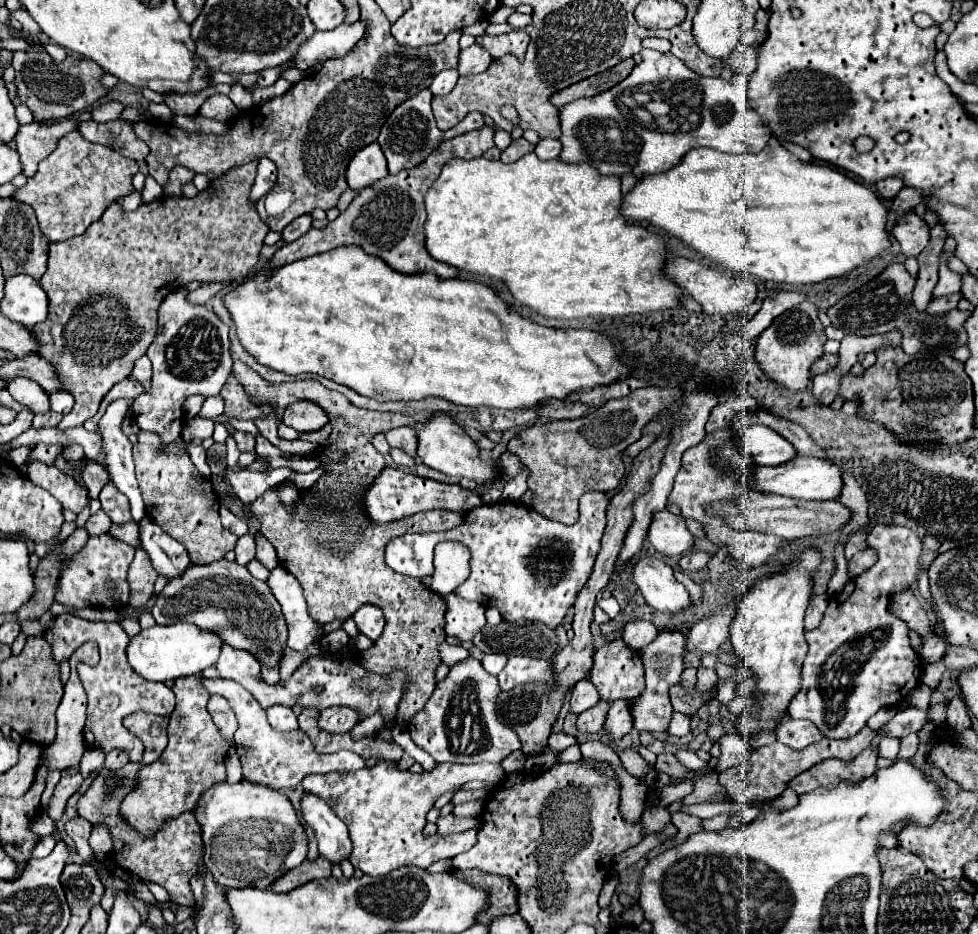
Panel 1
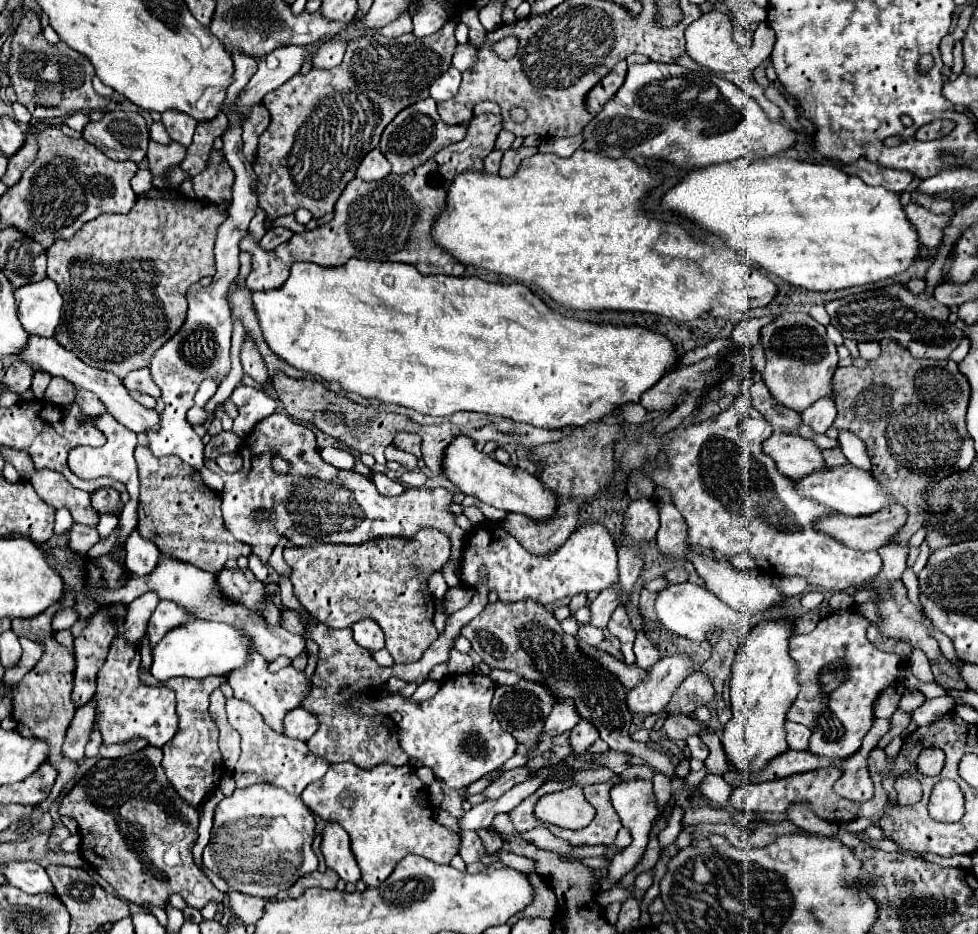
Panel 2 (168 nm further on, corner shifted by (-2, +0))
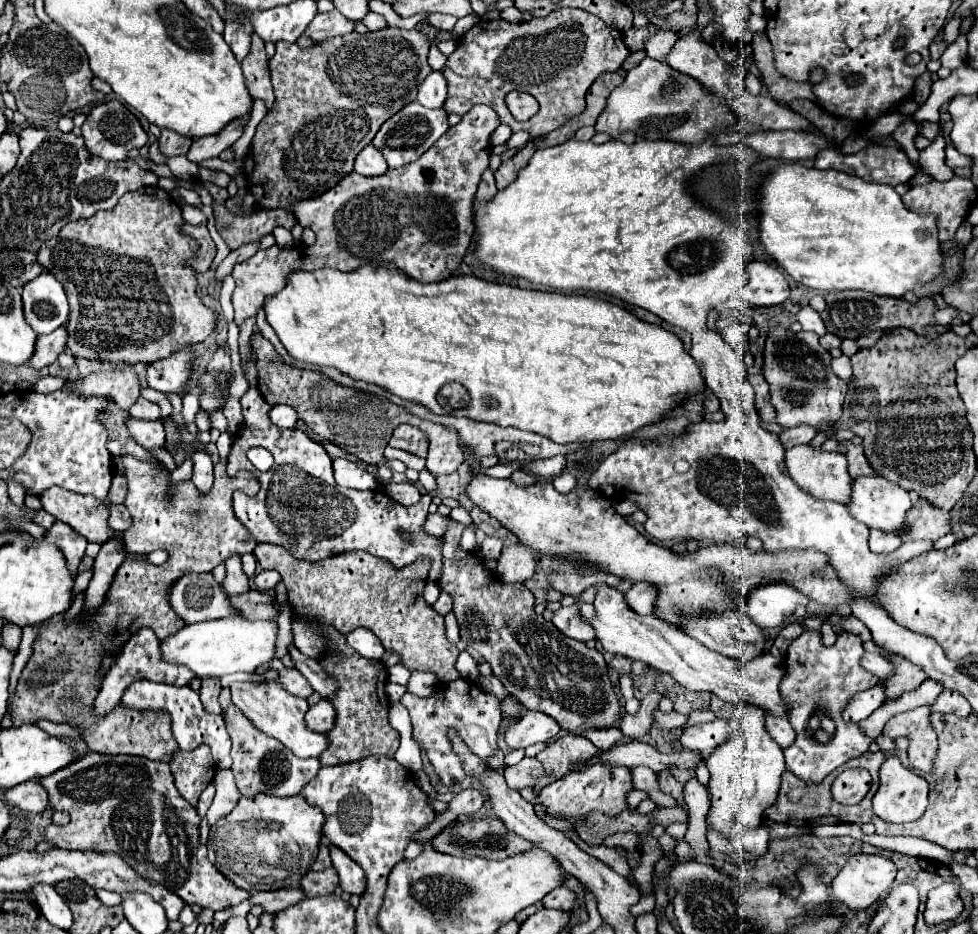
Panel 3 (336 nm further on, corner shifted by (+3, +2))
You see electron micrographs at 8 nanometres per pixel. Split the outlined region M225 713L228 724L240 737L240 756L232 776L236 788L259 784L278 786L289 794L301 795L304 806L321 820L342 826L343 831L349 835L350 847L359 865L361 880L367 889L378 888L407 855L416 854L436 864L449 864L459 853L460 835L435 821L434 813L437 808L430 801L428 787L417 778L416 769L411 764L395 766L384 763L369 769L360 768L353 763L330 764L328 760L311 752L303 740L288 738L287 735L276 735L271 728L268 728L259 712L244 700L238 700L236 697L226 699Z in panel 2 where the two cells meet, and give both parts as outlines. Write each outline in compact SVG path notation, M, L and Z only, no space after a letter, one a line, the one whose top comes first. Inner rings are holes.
M236 697L226 699L225 713L228 724L238 732L240 737L240 756L234 767L234 782L236 788L259 784L278 786L289 794L301 795L309 784L319 780L329 770L329 761L311 752L306 742L287 735L276 735L268 728L255 708L248 702Z
M353 763L330 764L327 773L309 784L301 794L302 803L311 812L326 823L339 824L349 835L350 847L359 865L361 880L367 889L378 888L393 873L400 860L407 855L416 854L436 864L449 864L459 853L460 835L435 821L434 813L437 808L432 805L428 787L417 778L415 770L408 763L404 766L384 763L369 769L360 768Z

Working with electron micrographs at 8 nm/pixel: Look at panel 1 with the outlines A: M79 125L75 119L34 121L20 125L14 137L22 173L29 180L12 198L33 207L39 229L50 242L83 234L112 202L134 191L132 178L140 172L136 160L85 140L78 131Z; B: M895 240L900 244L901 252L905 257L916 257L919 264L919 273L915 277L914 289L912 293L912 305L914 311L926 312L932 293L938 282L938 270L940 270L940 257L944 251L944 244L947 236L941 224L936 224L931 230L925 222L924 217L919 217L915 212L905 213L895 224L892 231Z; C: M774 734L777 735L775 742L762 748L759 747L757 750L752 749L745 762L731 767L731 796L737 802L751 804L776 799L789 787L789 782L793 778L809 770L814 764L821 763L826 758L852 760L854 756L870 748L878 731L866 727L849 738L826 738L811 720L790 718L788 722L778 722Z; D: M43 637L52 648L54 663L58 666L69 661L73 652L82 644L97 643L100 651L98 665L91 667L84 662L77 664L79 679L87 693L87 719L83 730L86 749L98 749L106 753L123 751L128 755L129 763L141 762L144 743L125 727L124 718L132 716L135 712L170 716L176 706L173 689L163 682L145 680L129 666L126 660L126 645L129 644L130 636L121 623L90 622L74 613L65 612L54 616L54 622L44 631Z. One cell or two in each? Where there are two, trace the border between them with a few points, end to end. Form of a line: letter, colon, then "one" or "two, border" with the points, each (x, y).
A: two, border (77, 131), (73, 130), (66, 134), (29, 177)
B: two, border (930, 230), (928, 244), (918, 254), (918, 257)
C: two, border (823, 737), (800, 749), (794, 749), (781, 741), (776, 741)
D: one

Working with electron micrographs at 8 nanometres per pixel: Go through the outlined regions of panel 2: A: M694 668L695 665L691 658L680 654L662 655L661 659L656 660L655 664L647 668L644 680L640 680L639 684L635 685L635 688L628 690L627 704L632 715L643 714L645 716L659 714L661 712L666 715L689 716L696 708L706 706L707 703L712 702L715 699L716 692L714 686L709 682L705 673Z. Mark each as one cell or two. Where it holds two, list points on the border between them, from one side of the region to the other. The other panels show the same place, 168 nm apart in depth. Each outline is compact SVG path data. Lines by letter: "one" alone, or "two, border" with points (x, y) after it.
A: two, border (693, 668), (691, 673), (671, 693), (664, 705), (664, 712)

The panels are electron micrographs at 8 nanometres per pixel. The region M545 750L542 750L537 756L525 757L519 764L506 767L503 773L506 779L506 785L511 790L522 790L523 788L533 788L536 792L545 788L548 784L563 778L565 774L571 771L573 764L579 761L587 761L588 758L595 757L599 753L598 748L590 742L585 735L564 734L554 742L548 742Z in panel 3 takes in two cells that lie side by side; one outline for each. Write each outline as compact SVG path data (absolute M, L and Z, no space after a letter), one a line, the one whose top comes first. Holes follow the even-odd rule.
M564 734L554 742L548 742L545 750L542 750L535 758L543 763L543 777L535 791L542 790L548 784L563 778L571 771L573 764L579 761L587 761L599 753L598 748L590 742L585 735Z
M525 757L519 764L506 767L503 773L506 785L511 790L517 791L523 788L535 789L539 783L539 778L543 775L543 763L540 763L535 757Z

